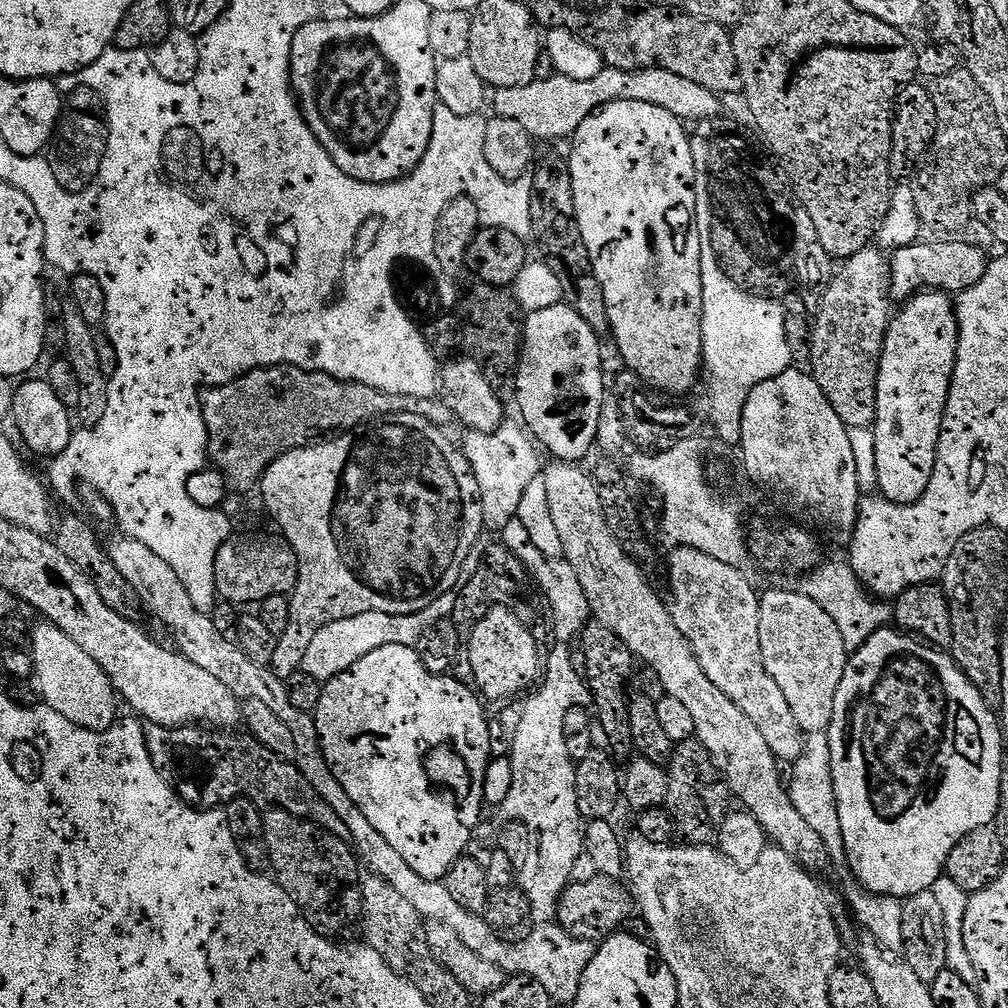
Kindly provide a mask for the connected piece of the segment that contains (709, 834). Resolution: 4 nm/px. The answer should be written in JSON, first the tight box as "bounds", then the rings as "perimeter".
{"bounds":[663,742,730,845],"perimeter":[[[699,742],[675,745],[672,758],[666,765],[668,785],[663,807],[668,809],[675,835],[685,844],[715,845],[719,838],[720,824],[730,812],[728,793],[730,787],[722,772]]]}

